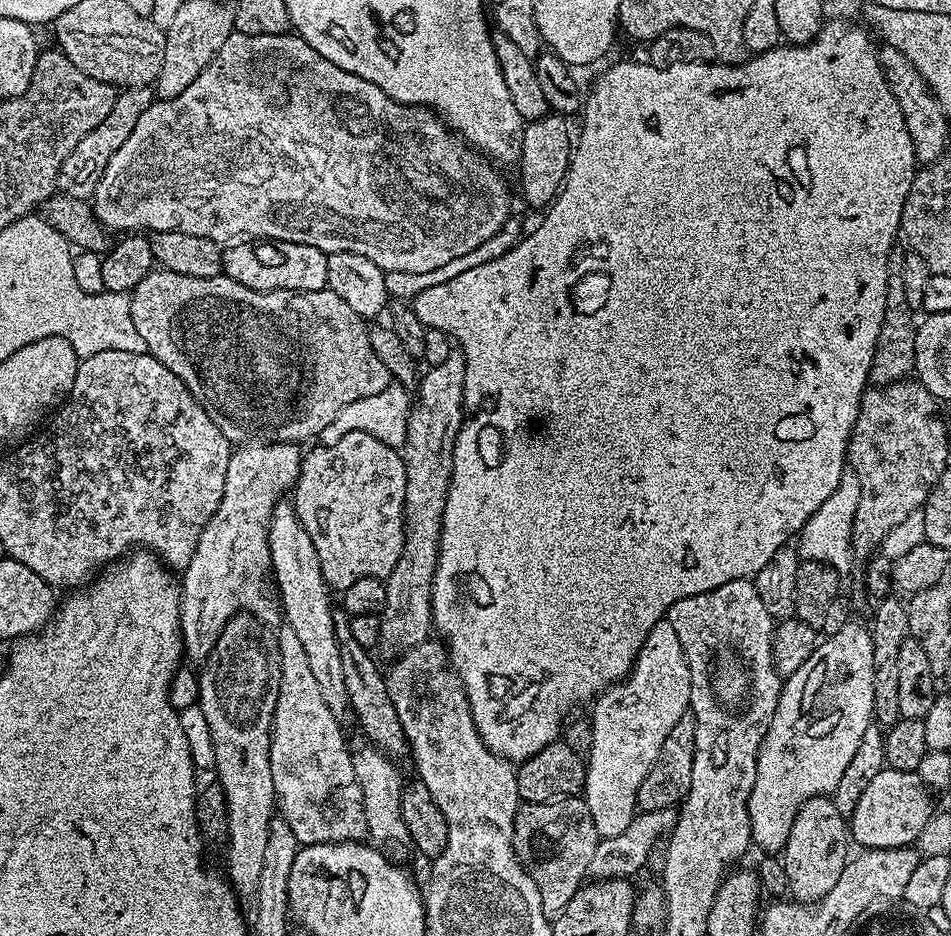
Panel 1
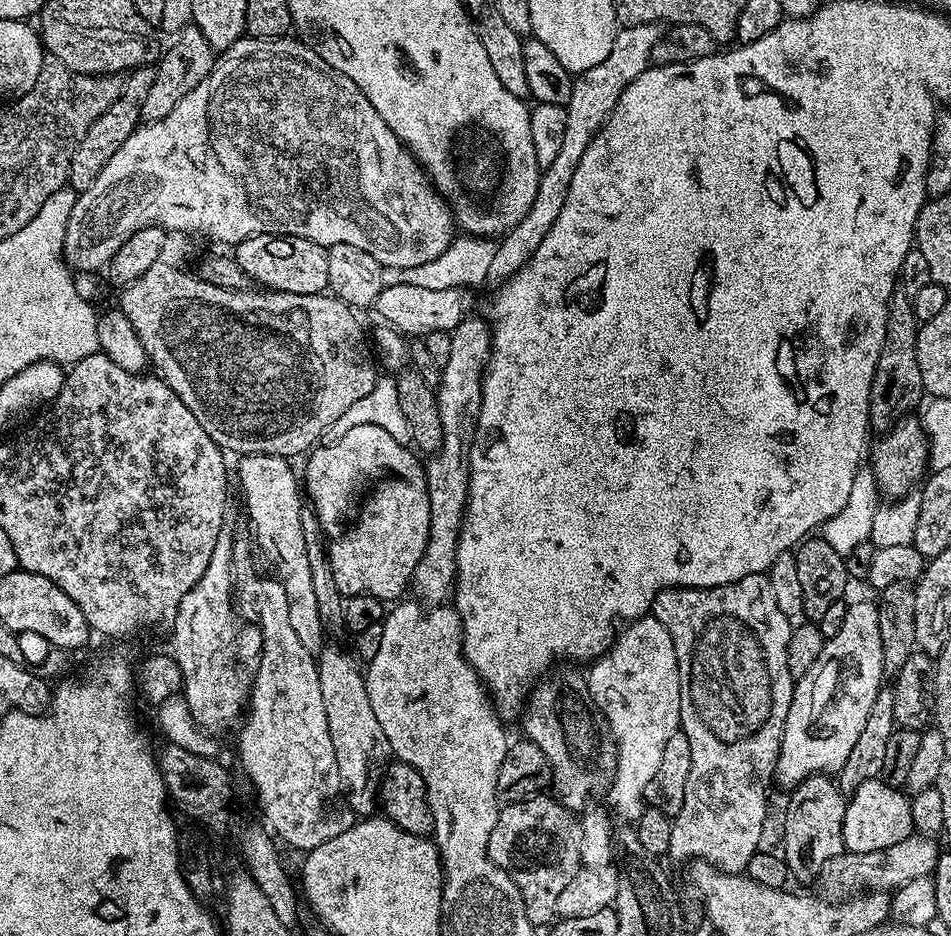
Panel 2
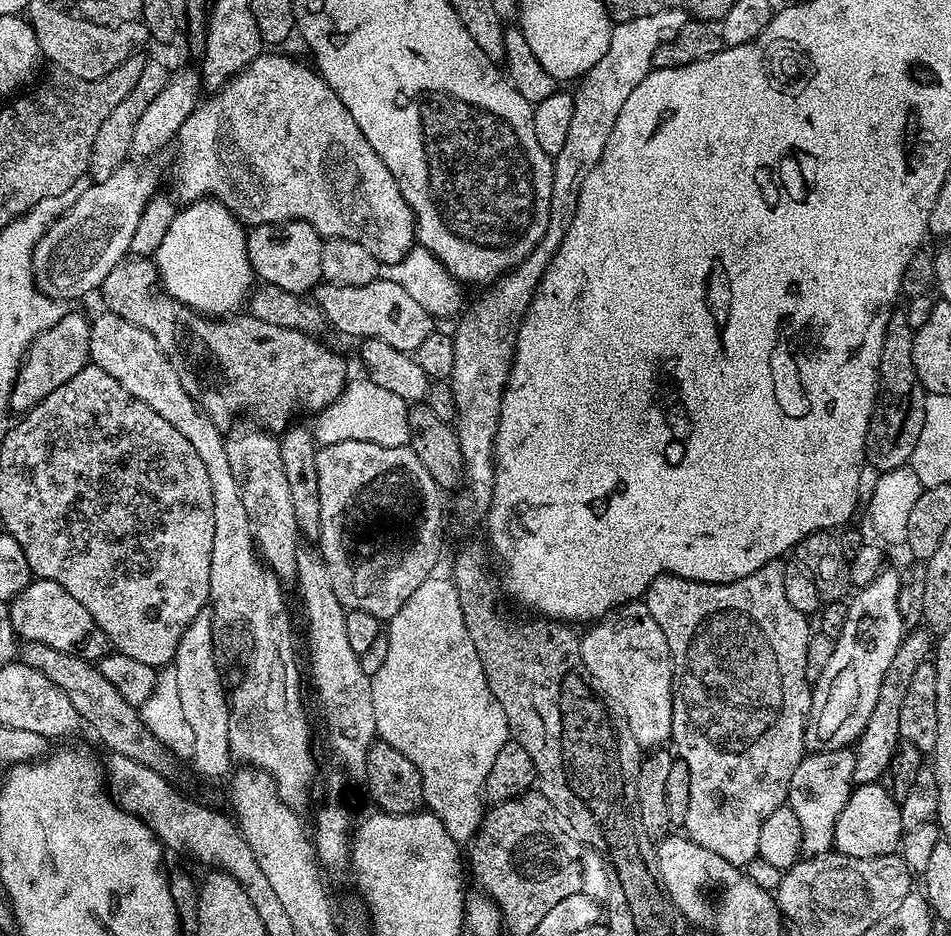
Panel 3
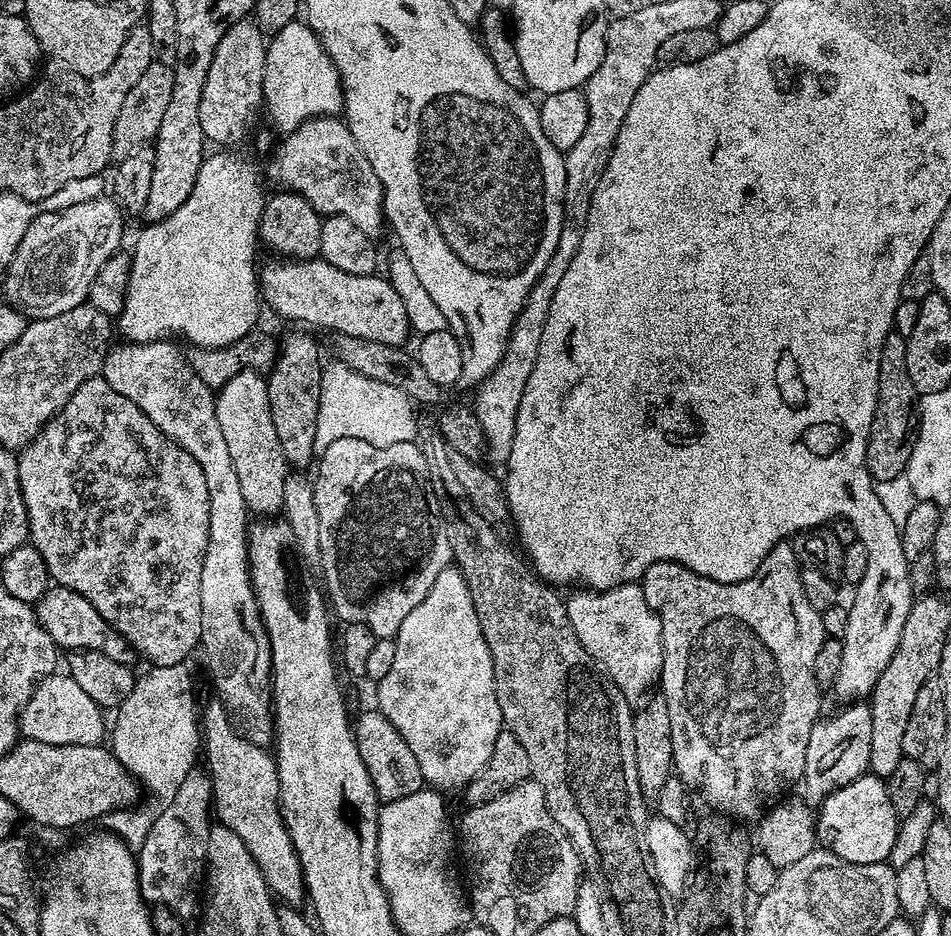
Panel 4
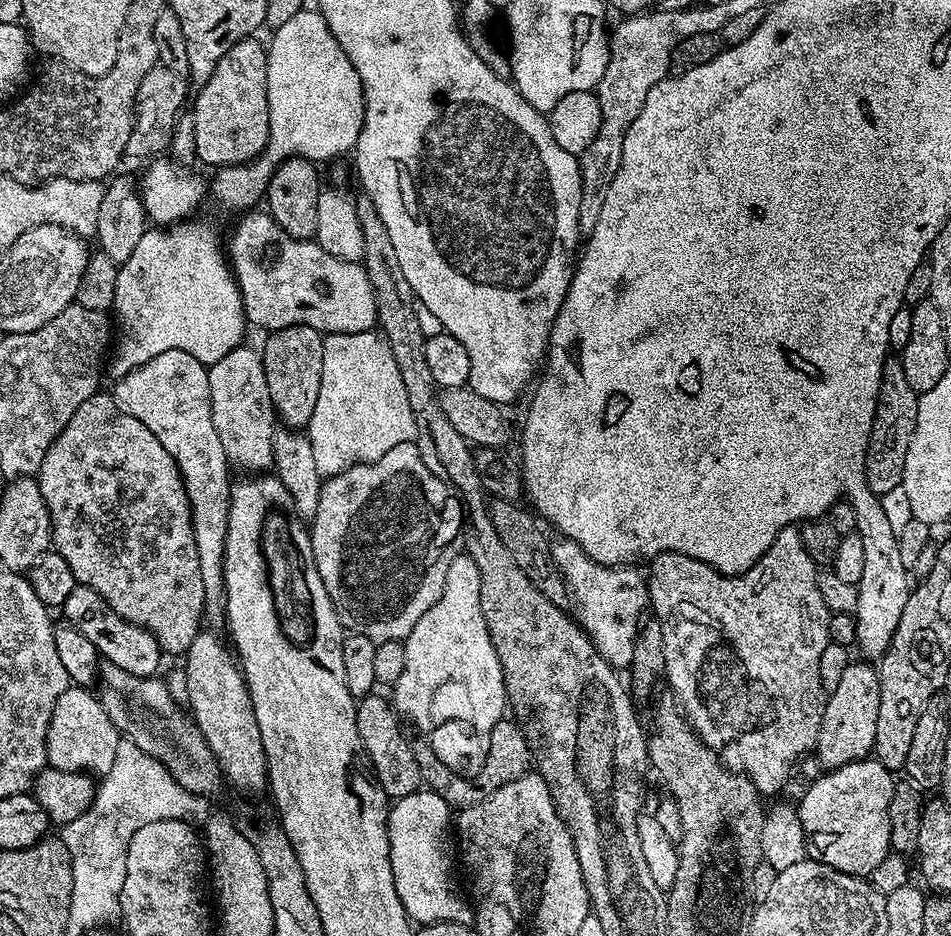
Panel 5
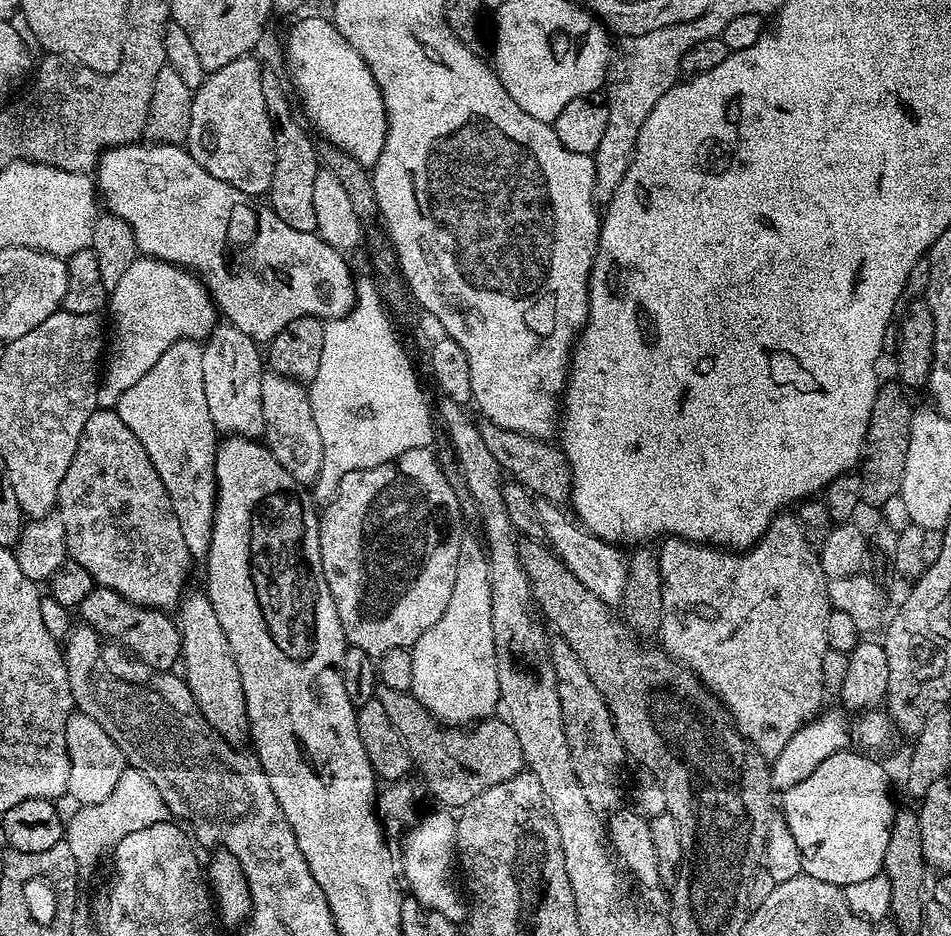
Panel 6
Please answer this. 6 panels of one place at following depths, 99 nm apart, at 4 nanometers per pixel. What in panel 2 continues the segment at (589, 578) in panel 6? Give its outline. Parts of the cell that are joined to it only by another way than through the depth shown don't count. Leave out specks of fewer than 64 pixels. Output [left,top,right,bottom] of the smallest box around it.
[586,616,680,822]

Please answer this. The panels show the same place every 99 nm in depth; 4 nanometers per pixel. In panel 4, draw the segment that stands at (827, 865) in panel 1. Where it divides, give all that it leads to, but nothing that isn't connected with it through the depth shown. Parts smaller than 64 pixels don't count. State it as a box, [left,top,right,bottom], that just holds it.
[802,702,871,806]

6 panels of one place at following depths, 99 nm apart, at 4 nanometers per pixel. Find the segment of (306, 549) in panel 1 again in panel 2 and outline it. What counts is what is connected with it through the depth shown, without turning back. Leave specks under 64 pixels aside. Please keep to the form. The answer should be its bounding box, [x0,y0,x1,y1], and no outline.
[239,455,326,653]

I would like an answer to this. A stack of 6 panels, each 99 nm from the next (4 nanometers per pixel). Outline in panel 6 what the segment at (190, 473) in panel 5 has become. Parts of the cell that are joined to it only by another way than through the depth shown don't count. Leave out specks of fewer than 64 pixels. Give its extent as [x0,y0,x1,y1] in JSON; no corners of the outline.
[114,340,218,558]

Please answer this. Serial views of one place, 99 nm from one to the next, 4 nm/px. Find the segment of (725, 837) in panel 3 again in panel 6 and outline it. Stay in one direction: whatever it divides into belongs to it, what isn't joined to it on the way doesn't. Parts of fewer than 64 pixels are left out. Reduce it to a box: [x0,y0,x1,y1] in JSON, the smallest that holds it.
[658,514,832,762]

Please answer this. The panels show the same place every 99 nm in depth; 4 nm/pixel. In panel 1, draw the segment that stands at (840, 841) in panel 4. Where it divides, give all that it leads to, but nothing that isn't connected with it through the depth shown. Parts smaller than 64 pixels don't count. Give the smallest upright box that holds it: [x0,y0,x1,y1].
[850,766,934,850]

